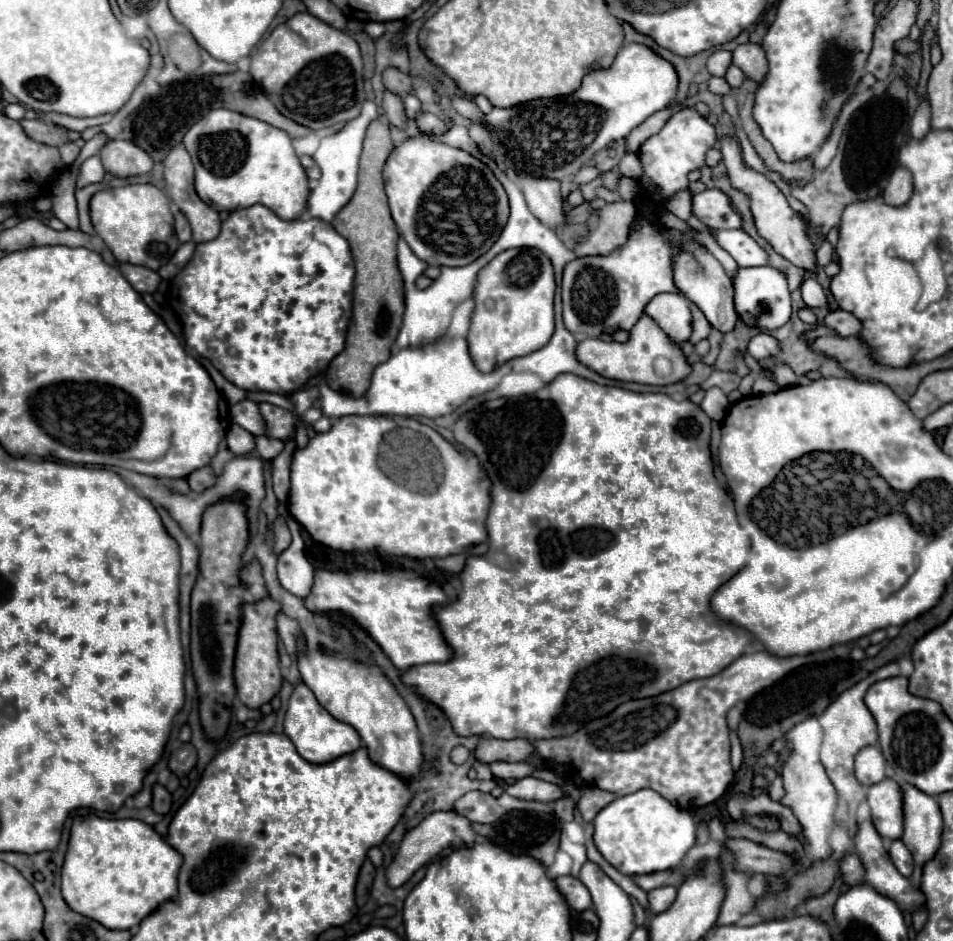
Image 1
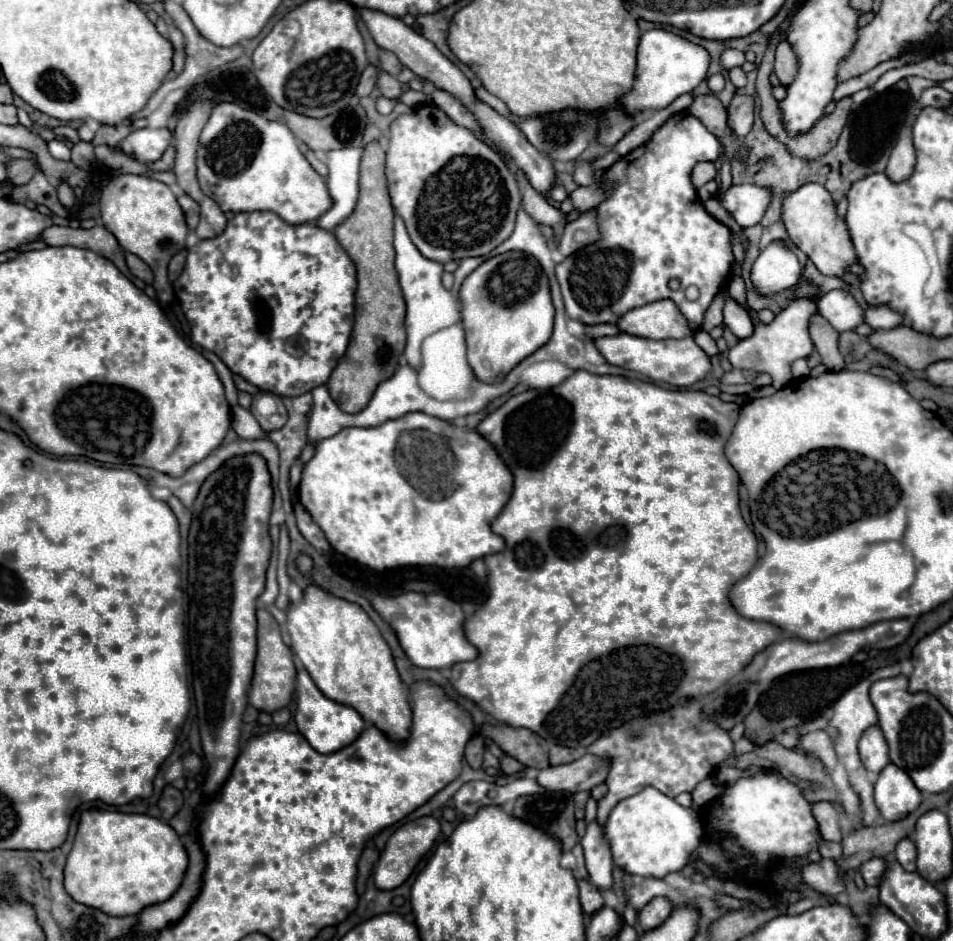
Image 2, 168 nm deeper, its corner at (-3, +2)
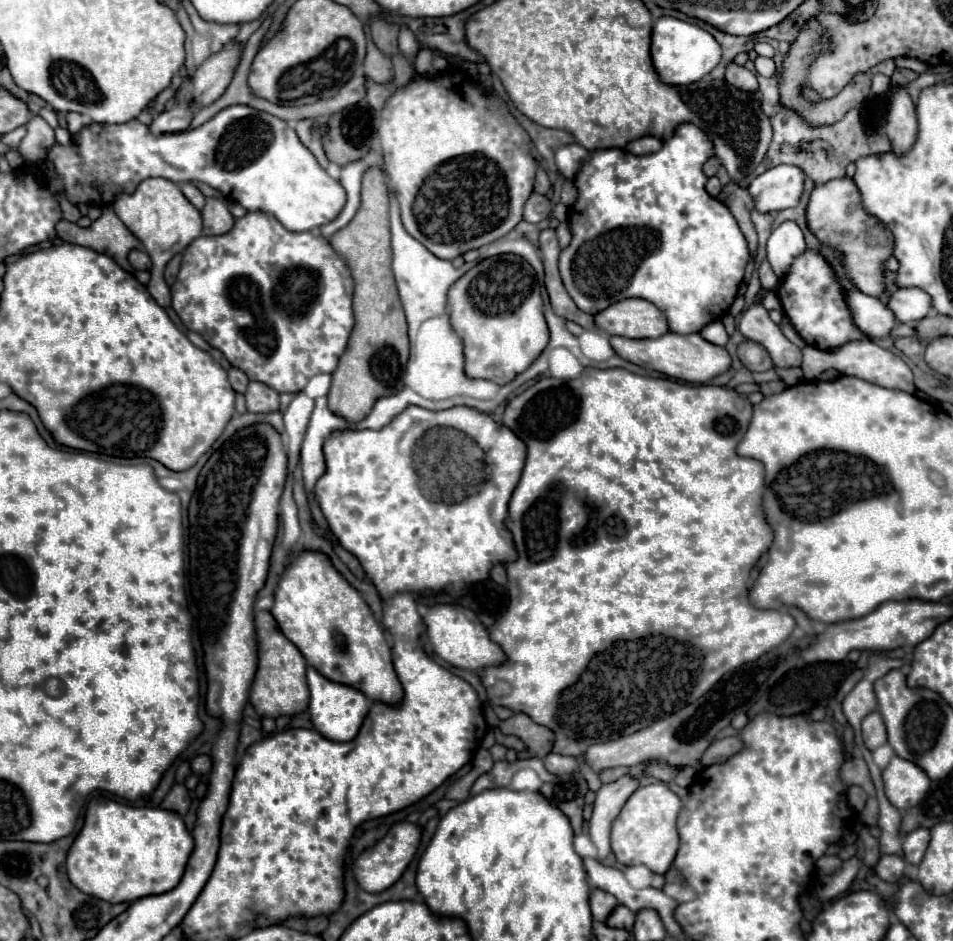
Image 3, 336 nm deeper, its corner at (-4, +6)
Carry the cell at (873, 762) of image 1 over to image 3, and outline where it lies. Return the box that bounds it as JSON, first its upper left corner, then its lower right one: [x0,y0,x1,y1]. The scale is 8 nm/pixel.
[862,711,886,751]

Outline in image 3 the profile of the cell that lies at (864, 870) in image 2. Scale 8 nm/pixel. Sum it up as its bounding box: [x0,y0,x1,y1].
[874,855,906,883]

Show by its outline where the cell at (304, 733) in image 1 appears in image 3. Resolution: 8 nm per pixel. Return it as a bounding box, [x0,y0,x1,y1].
[308,667,368,741]

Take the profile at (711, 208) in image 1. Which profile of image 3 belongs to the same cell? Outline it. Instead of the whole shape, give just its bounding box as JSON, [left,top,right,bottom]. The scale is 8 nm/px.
[750,165,806,213]

